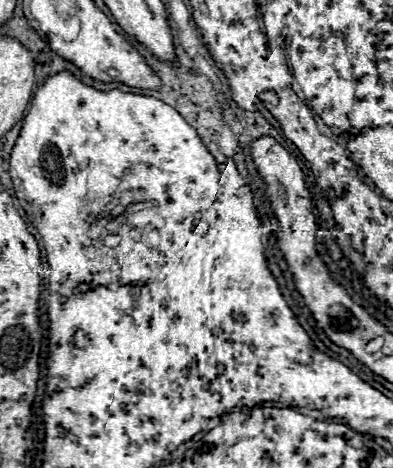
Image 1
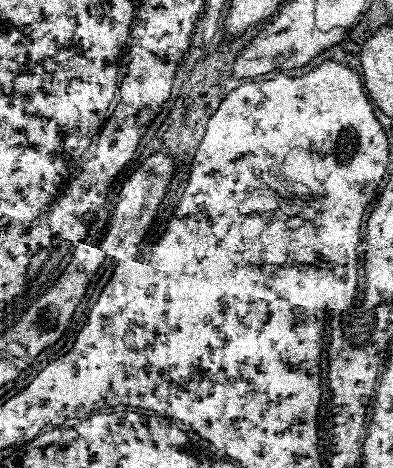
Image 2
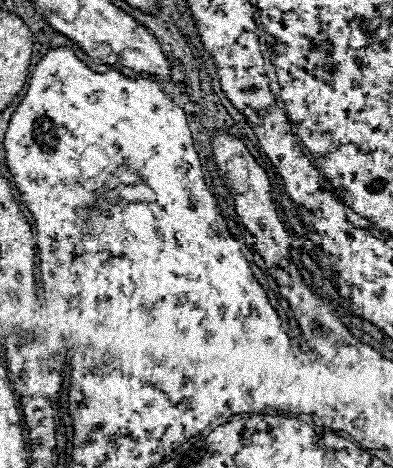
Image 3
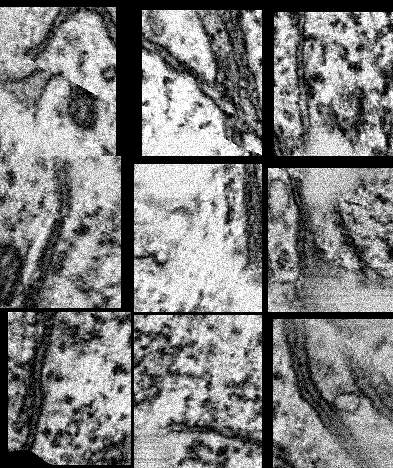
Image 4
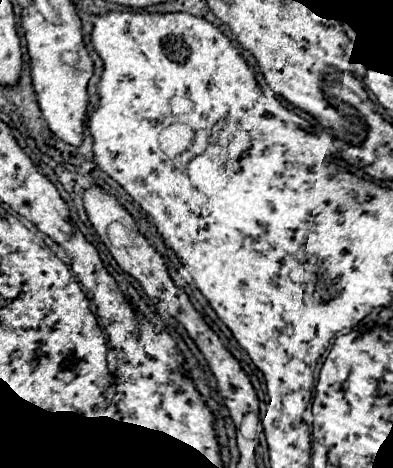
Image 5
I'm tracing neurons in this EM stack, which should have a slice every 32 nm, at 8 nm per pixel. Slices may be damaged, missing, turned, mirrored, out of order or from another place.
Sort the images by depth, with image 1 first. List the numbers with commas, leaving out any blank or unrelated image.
1, 2, 3, 4, 5

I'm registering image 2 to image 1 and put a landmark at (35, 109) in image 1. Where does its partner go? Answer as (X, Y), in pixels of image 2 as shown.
(360, 97)

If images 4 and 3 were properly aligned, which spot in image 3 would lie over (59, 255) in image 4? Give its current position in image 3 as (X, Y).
(49, 279)

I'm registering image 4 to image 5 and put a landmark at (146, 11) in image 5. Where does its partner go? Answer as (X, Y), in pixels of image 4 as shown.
(42, 42)

